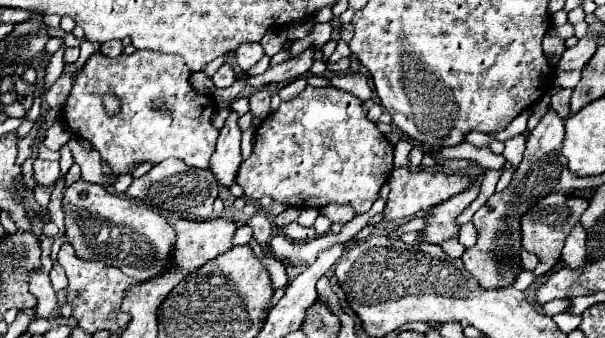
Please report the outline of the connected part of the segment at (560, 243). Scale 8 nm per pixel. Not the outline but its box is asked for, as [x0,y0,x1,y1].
[521,194,589,278]

